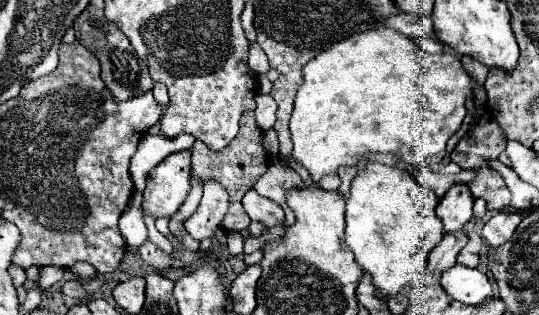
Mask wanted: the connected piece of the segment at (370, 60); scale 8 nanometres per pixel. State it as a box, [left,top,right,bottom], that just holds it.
[290,28,474,182]

